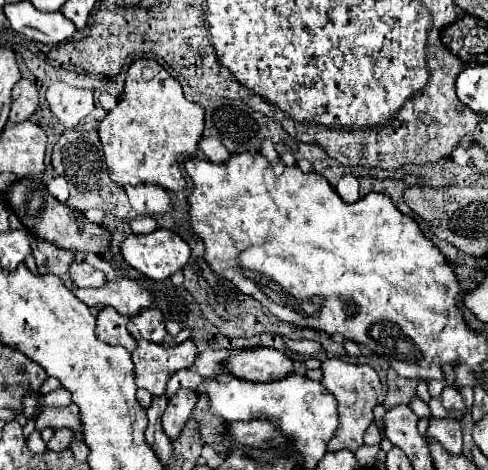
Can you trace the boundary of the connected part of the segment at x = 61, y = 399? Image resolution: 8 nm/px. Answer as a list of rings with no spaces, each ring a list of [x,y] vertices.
[[[61,387],[61,389],[53,391],[53,393],[43,395],[39,399],[39,405],[41,407],[67,407],[67,405],[71,405],[71,393],[65,387]]]

